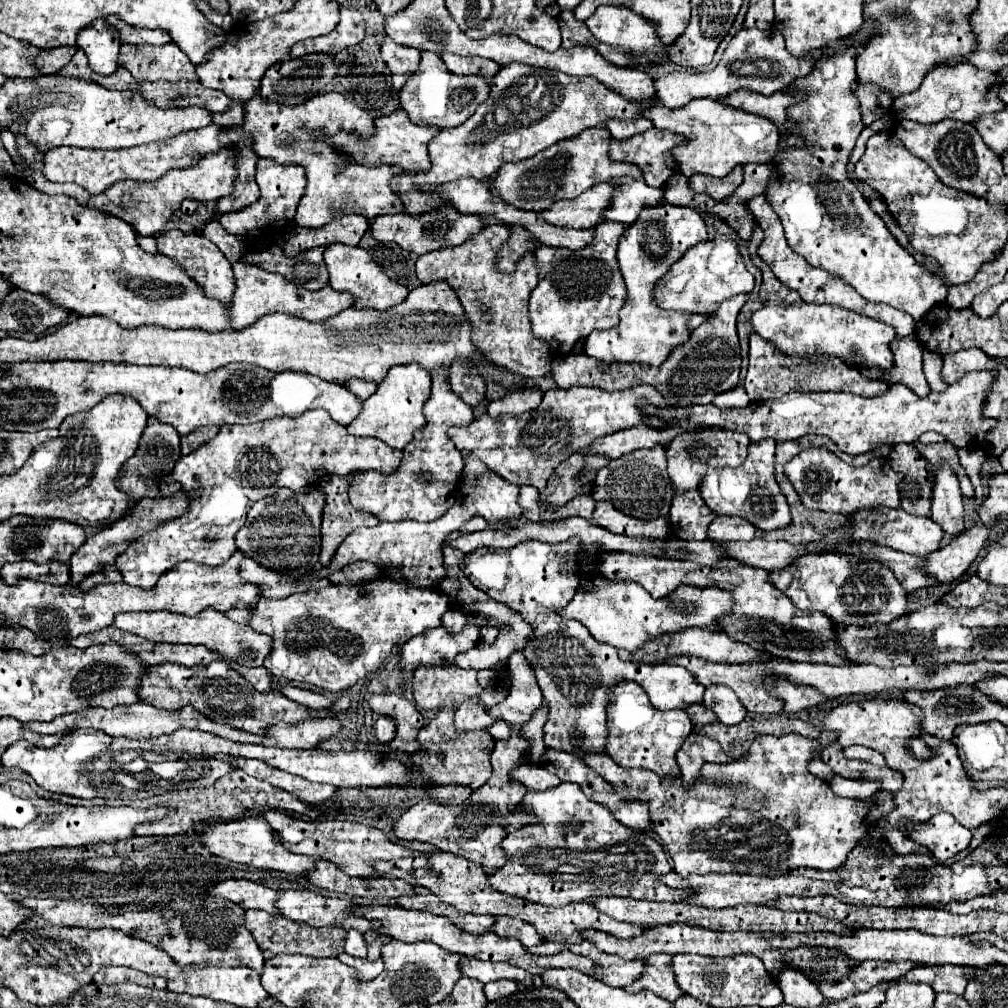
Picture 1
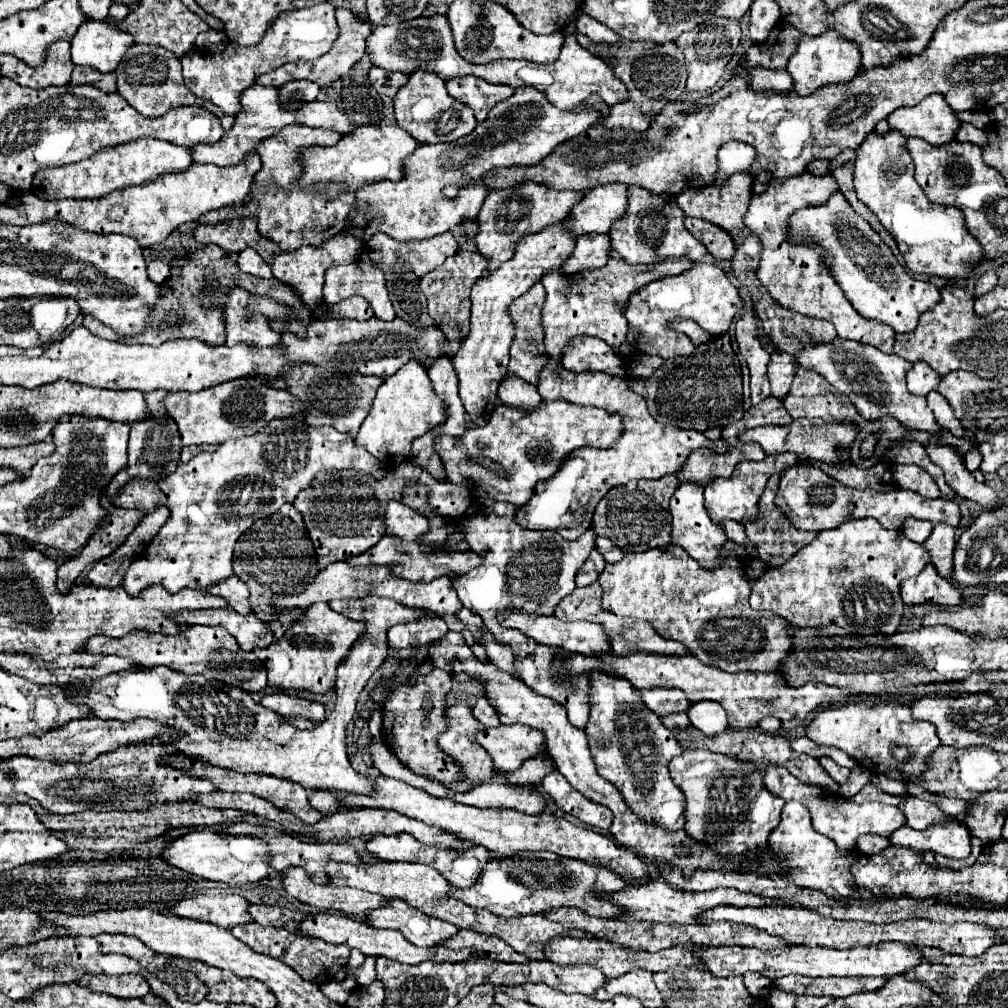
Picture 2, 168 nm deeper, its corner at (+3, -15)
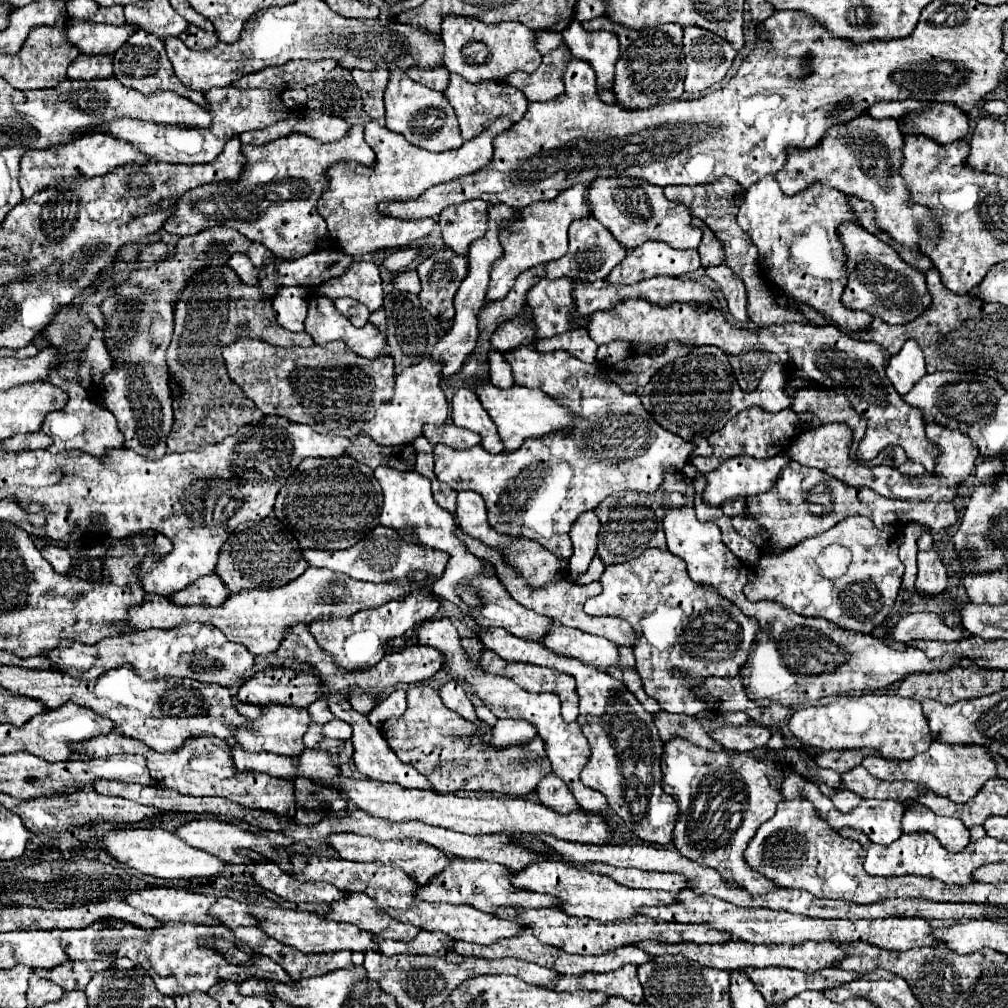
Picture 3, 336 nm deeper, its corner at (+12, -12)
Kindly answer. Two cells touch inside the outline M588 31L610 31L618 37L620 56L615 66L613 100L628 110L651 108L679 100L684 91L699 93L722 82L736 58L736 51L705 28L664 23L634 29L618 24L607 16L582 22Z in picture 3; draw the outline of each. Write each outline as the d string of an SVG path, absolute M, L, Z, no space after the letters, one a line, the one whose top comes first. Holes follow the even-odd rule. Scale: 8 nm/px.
M607 16L582 22L588 31L610 31L618 37L620 56L615 66L613 100L628 110L651 108L679 100L684 94L687 64L683 51L684 29L681 24L664 23L649 28L634 29L618 24Z
M685 26L683 51L687 64L686 93L699 93L722 82L736 58L736 51L705 28Z

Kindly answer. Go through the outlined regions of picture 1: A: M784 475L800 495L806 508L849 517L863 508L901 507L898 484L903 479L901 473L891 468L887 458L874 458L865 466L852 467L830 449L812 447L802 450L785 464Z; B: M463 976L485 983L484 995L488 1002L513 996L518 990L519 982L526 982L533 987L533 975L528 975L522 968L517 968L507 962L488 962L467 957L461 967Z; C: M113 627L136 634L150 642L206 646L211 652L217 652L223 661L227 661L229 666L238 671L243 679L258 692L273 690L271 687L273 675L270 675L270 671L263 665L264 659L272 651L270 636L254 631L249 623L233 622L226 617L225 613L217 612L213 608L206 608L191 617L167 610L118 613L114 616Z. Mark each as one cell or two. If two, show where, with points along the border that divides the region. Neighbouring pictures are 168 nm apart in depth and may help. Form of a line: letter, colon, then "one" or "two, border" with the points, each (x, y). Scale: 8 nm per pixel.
A: one
B: two, border (485, 983), (500, 978), (512, 979), (517, 983)
C: two, border (228, 662), (232, 660), (249, 667), (262, 665)

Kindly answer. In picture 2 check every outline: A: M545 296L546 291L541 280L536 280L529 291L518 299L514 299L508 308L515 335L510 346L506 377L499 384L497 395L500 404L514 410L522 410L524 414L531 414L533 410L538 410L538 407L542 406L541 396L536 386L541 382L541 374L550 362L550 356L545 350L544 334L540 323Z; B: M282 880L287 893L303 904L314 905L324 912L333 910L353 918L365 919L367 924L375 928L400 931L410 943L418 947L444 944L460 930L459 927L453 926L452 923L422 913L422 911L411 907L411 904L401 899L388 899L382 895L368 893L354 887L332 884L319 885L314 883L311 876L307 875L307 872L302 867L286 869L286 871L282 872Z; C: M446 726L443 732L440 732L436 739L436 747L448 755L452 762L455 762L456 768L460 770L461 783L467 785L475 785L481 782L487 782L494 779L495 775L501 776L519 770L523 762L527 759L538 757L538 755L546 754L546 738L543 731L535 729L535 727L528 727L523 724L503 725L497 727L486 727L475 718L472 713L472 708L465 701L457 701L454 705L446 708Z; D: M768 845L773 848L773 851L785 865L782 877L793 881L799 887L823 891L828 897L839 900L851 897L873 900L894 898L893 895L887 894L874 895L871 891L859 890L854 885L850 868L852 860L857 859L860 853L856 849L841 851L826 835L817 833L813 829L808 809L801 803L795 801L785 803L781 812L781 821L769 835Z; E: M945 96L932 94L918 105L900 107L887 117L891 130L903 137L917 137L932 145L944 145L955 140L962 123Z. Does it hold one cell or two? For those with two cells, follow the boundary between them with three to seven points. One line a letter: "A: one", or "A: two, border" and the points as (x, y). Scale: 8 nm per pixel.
A: two, border (506, 376), (518, 377), (535, 386)
B: two, border (388, 899), (383, 906), (373, 908), (365, 918)
C: two, border (484, 727), (475, 734), (474, 739), (490, 757), (491, 766), (495, 774)
D: one
E: one

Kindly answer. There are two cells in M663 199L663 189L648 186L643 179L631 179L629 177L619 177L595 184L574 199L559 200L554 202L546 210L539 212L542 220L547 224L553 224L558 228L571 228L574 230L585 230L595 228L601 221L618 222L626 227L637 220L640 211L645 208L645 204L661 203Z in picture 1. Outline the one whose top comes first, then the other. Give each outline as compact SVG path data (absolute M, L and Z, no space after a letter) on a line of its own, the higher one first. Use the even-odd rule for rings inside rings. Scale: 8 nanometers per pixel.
M619 177L611 180L616 185L609 207L602 212L602 221L618 222L626 227L637 220L645 204L661 203L663 189L648 186L643 179Z
M611 182L595 184L574 199L559 200L539 212L542 220L558 228L585 230L595 228L602 221L602 212L609 207L616 185Z

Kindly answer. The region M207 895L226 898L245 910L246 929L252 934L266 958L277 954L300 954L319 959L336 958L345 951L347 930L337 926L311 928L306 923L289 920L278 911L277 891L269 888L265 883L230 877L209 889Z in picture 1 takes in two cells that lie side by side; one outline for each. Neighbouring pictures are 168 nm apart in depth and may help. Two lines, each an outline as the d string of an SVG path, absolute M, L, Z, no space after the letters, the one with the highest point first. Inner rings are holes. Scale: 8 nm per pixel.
M230 877L209 889L207 895L231 900L233 904L239 904L244 910L263 910L271 916L280 914L276 905L277 891L269 888L265 883Z
M255 909L245 910L245 926L266 958L277 954L300 954L319 959L336 958L345 951L347 930L337 926L311 928L306 923L289 920L281 914L271 916L268 912Z

